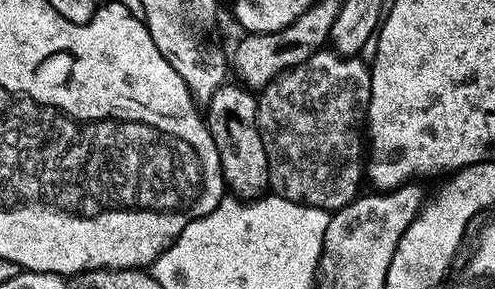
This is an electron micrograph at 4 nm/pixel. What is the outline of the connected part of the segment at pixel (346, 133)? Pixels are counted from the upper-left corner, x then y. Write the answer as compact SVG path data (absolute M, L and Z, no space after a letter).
M332 49L320 50L307 57L302 63L284 70L261 92L257 102L257 121L260 125L260 133L263 135L267 161L270 163L269 186L275 196L290 199L291 202L318 207L326 213L336 212L361 196L360 184L365 184L366 181L366 122L368 120L368 104L372 98L372 70L367 64L363 65L362 62L356 60L360 59L339 54Z

